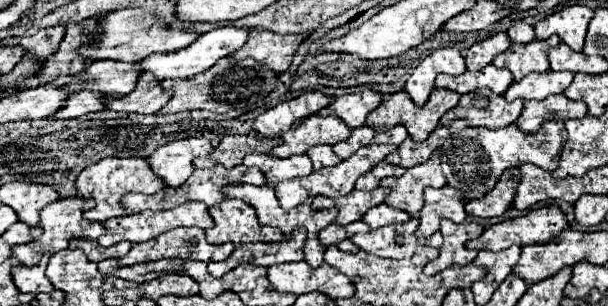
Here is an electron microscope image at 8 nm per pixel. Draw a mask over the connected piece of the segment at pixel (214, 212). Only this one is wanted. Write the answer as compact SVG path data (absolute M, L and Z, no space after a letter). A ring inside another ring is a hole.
M225 199L221 205L211 207L209 215L215 227L207 229L207 241L213 245L283 241L283 233L277 227L261 225L253 207L241 199Z

